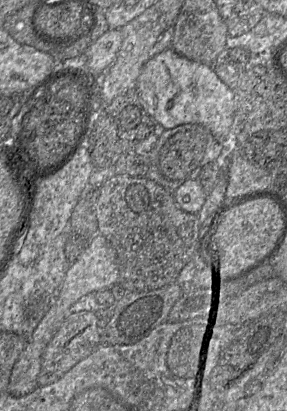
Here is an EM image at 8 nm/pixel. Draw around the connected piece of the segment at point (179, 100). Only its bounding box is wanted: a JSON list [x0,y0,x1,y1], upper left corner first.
[136,47,236,142]

